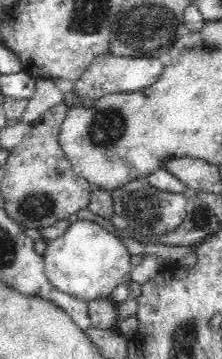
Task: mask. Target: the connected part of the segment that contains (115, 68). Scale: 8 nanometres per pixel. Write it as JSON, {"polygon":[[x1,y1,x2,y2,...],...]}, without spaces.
{"polygon":[[100,55,94,59,78,80,74,81,73,91,80,97,99,98,112,92,138,92,154,84,166,65,165,59,158,57]]}

